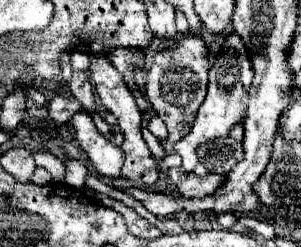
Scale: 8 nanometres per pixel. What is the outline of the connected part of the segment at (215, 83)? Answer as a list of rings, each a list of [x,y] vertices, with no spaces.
[[[233,32],[231,36],[225,38],[219,56],[215,58],[211,70],[209,70],[209,90],[207,90],[207,98],[201,104],[193,128],[187,136],[183,136],[179,142],[175,142],[175,150],[181,154],[183,158],[183,170],[185,172],[193,172],[193,168],[199,164],[199,156],[197,156],[197,148],[201,144],[213,142],[217,138],[225,138],[229,136],[231,128],[235,124],[243,124],[245,120],[245,108],[247,108],[247,92],[253,80],[253,68],[247,56],[247,48],[243,44],[243,40]]]

